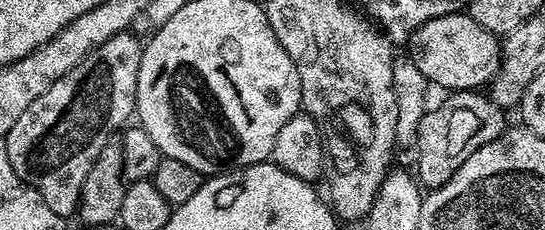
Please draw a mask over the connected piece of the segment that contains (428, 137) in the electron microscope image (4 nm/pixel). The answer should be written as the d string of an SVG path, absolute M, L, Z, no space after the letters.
M453 91L442 105L426 108L422 121L418 125L418 139L415 146L417 153L417 173L415 177L426 190L437 189L479 147L491 143L507 128L506 110L493 102L493 98L481 91Z

